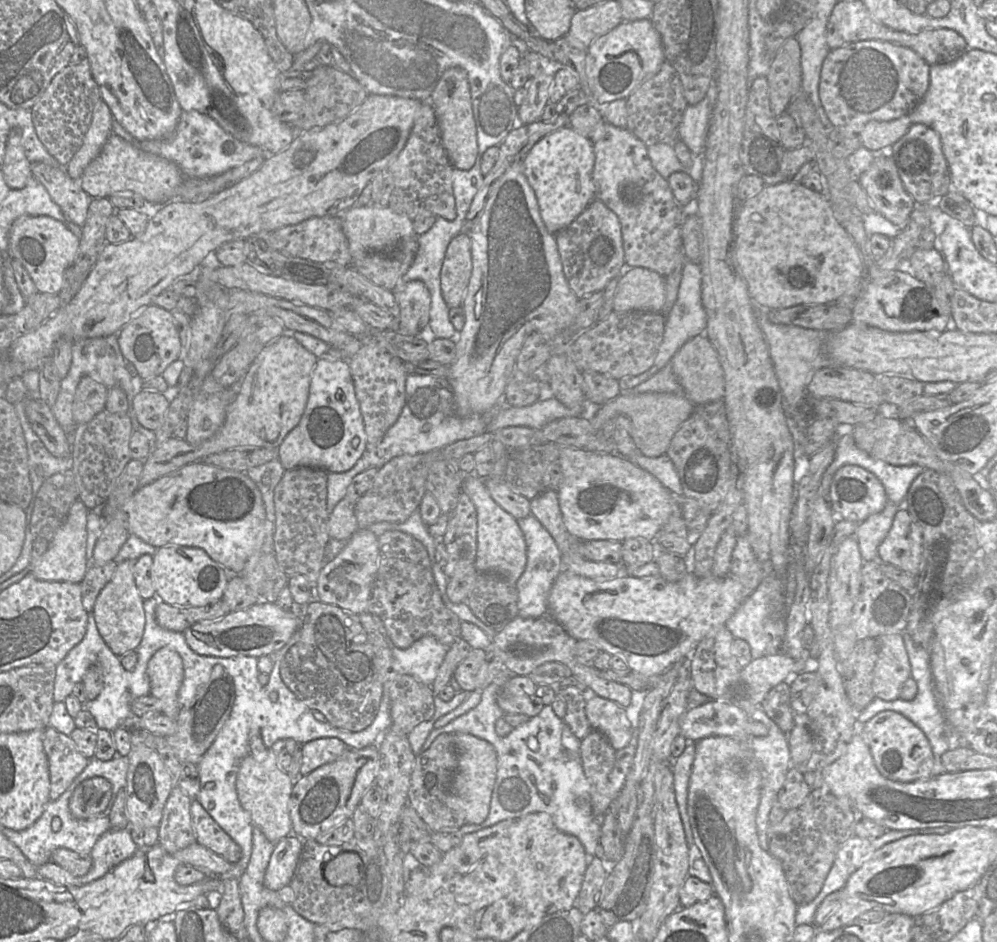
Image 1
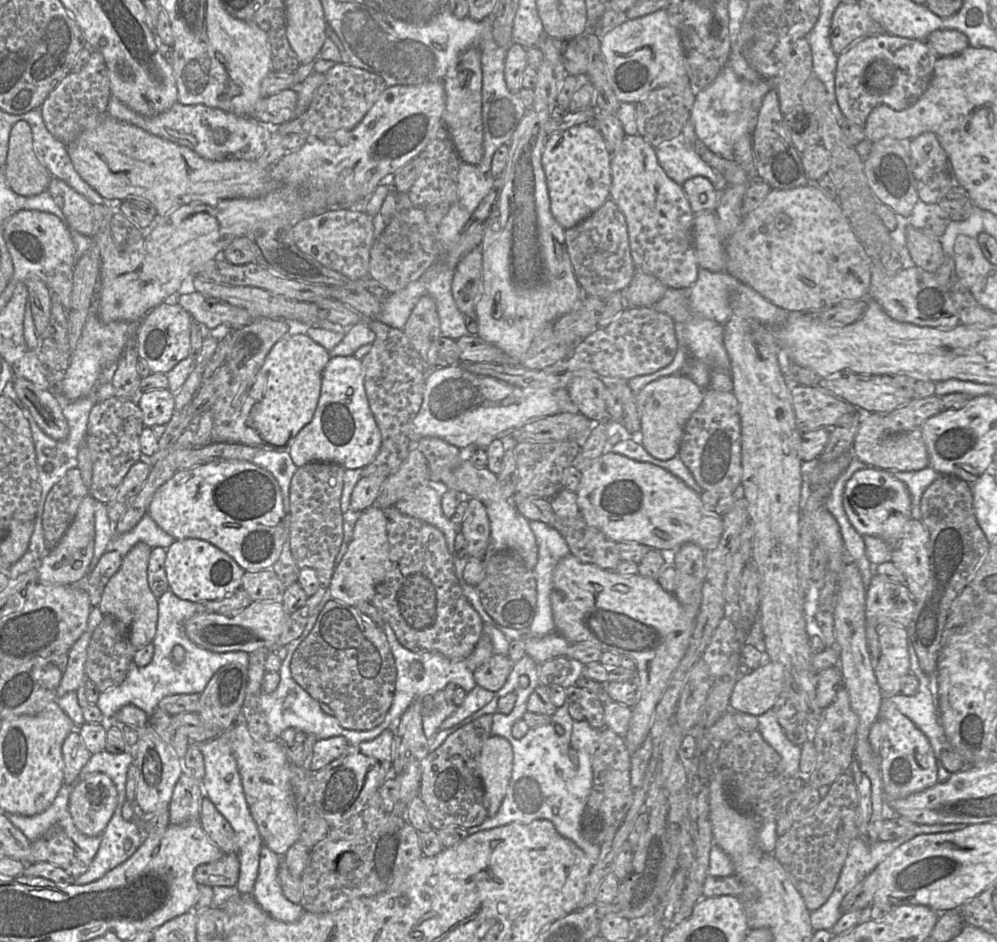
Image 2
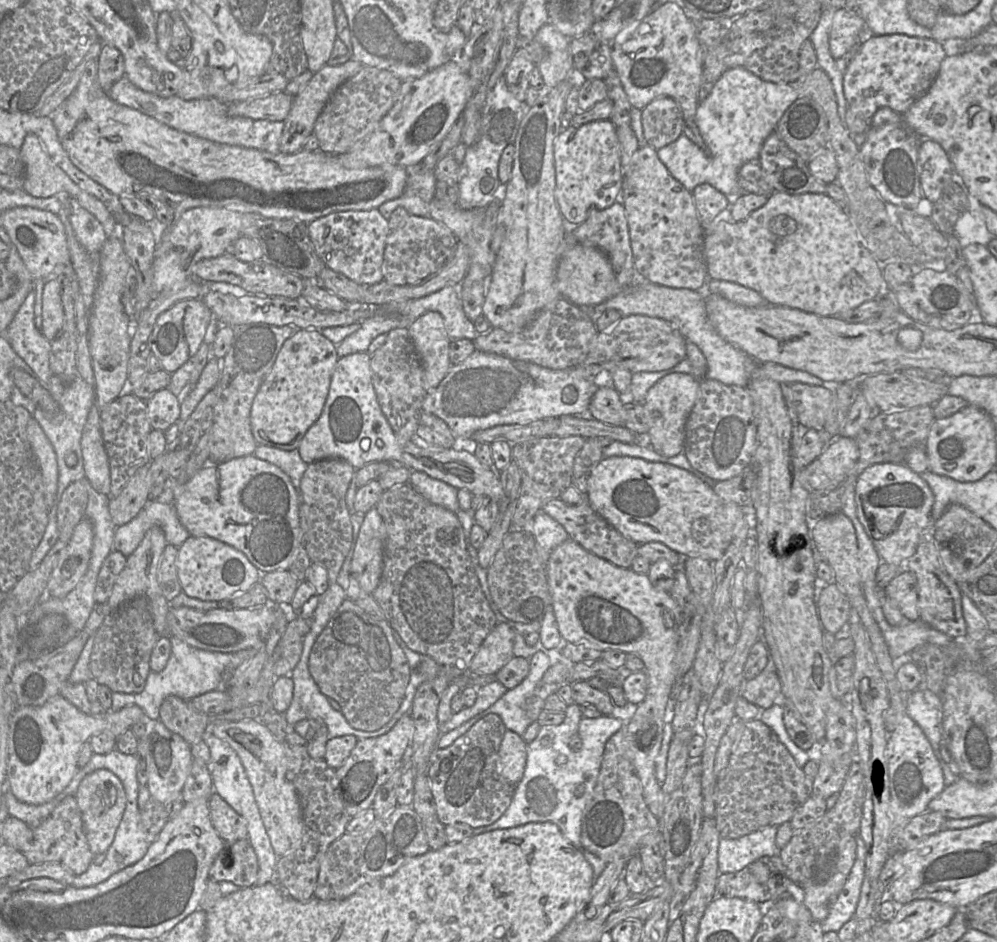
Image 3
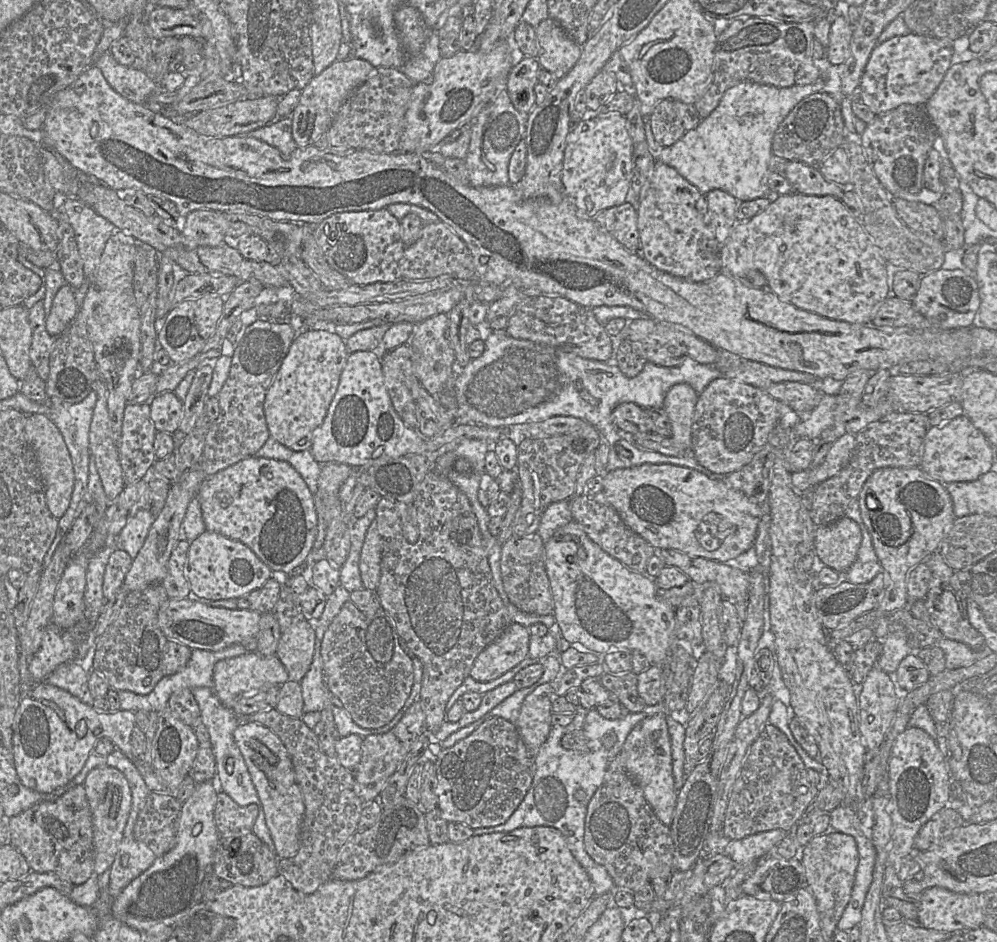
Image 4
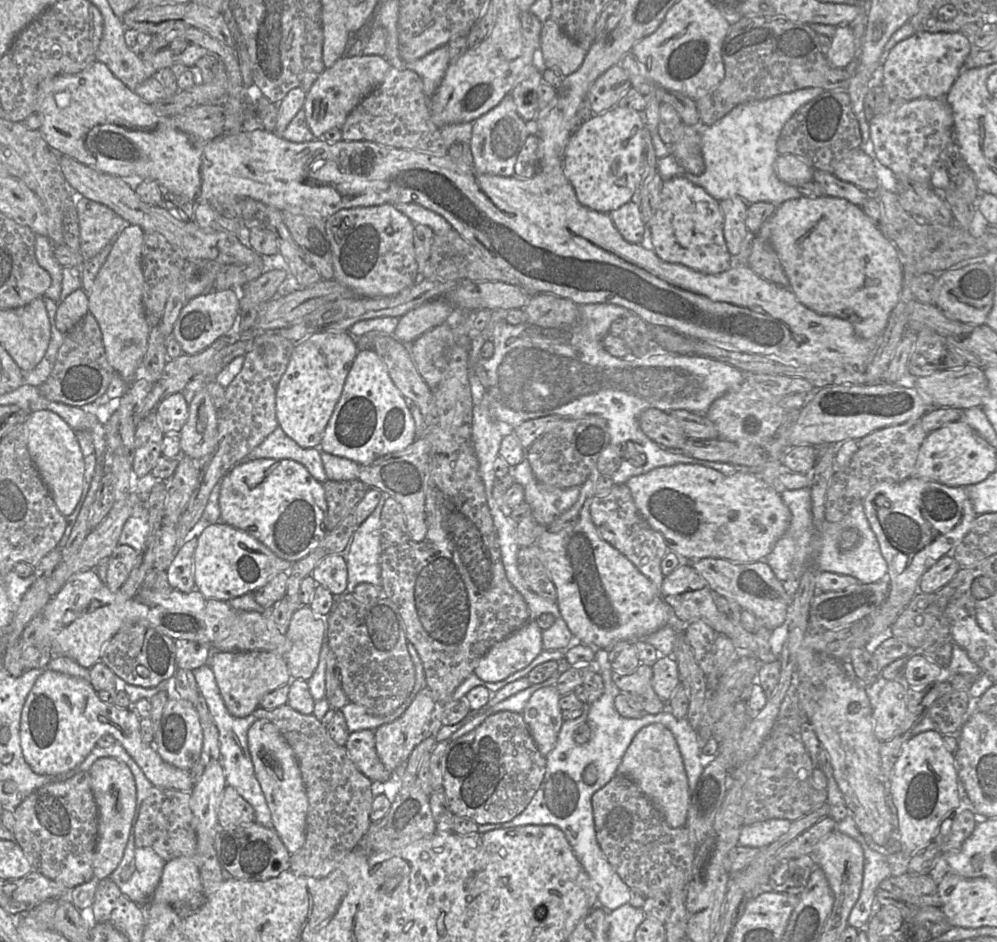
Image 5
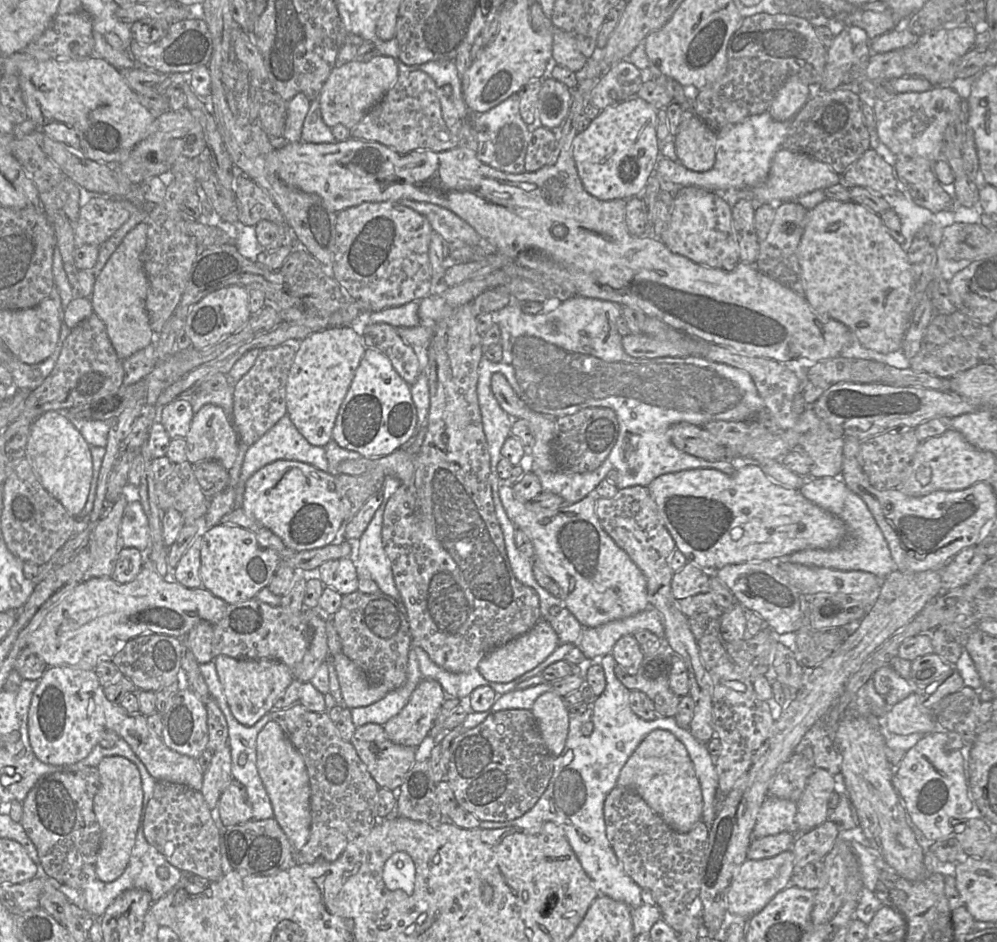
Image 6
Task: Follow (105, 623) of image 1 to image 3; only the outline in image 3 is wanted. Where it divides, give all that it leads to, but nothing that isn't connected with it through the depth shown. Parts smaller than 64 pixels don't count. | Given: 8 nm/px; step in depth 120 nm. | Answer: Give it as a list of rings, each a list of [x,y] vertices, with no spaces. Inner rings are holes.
[[[153,526],[150,528],[139,546],[127,557],[126,564],[117,577],[112,593],[107,601],[111,608],[117,609],[138,596],[146,597],[150,603],[154,628],[160,636],[168,635],[166,616],[169,606],[168,601],[162,595],[157,579],[160,558],[166,546],[167,542],[161,527]]]

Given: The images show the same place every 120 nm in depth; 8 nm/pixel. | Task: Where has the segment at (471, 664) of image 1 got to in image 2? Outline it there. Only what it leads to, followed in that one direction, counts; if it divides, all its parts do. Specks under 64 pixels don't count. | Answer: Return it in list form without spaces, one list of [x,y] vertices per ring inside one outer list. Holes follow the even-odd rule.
[[[494,654],[473,671],[473,677],[478,686],[496,692],[505,684],[514,664],[507,655]]]

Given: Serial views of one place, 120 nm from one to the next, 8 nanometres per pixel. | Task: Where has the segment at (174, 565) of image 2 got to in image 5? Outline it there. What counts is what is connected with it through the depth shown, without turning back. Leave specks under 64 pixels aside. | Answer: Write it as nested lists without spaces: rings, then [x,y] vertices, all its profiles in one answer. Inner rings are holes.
[[[217,522],[207,526],[198,536],[193,556],[195,589],[206,598],[228,602],[253,593],[280,572],[288,571],[292,565],[245,531]]]

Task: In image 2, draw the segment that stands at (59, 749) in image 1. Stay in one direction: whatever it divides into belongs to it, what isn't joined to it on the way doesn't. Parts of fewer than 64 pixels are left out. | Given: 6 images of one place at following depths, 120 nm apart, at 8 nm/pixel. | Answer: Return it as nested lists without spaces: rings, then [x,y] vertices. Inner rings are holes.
[[[78,729],[69,733],[62,745],[64,785],[73,784],[91,756],[78,733]]]

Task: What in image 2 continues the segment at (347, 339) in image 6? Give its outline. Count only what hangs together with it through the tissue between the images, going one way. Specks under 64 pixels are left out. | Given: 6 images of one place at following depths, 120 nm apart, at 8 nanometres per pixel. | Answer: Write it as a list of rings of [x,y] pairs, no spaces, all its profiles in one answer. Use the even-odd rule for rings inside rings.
[[[286,333],[267,354],[243,402],[238,418],[229,425],[216,428],[213,422],[211,441],[243,443],[257,448],[289,452],[296,435],[313,418],[320,397],[322,373],[330,358],[330,352],[308,335]]]

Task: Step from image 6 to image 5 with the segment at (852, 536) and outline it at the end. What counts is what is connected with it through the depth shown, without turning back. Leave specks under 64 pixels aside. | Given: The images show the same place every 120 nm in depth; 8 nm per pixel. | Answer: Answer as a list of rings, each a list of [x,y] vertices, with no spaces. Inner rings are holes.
[[[809,487],[797,490],[781,489],[779,492],[791,512],[791,522],[785,534],[777,540],[764,561],[772,568],[781,582],[798,583],[802,573],[810,565],[820,572],[828,571],[852,576],[862,584],[874,583],[887,577],[887,563],[865,515],[862,502],[855,505],[840,522],[829,522],[823,519],[815,524]],[[848,528],[858,531],[860,542],[854,549],[842,552],[838,547],[838,541],[841,532]]]

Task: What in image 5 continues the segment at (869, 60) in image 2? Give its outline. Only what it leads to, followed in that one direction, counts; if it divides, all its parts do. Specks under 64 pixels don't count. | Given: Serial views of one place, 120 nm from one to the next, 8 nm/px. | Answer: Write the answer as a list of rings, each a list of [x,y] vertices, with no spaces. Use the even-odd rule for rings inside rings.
[[[916,32],[888,52],[882,63],[881,84],[891,101],[945,97],[972,51],[972,41],[959,32]]]

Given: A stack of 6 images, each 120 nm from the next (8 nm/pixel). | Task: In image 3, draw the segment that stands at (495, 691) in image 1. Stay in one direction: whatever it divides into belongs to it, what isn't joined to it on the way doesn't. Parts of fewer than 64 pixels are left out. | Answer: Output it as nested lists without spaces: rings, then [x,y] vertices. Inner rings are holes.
[[[538,651],[529,659],[530,670],[527,677],[516,687],[507,690],[493,705],[491,705],[486,710],[477,714],[469,721],[465,722],[461,726],[453,729],[452,731],[440,734],[436,742],[436,747],[438,749],[444,749],[450,746],[458,737],[466,733],[479,719],[483,718],[488,714],[498,715],[502,722],[504,723],[507,730],[517,733],[523,736],[527,727],[537,721],[539,714],[544,707],[545,699],[556,693],[559,688],[568,683],[552,683],[544,684],[542,682],[542,677],[547,669],[552,665],[550,657],[545,653],[545,651]],[[627,702],[625,706],[615,708],[611,716],[591,719],[582,716],[579,705],[572,704],[564,712],[565,718],[561,724],[541,726],[537,737],[527,744],[523,777],[516,785],[508,809],[494,823],[473,828],[473,835],[530,822],[553,822],[568,842],[582,849],[583,856],[591,865],[595,878],[598,877],[605,869],[606,863],[597,855],[582,848],[580,839],[582,817],[597,783],[606,742],[633,717],[637,706]],[[576,733],[582,742],[579,751],[574,751],[569,746],[571,737]],[[578,786],[583,786],[584,791],[581,796],[576,797],[574,792]]]

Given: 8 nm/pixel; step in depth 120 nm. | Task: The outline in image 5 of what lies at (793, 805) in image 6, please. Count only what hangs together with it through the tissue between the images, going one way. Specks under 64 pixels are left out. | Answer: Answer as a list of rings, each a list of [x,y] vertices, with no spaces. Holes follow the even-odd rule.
[[[775,818],[743,826],[738,845],[759,849],[766,847],[786,833],[791,823],[788,819]]]

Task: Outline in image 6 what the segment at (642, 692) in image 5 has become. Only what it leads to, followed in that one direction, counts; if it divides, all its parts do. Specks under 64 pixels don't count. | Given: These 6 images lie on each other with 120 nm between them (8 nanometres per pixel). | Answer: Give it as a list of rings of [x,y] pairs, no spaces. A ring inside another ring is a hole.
[[[665,645],[652,656],[644,656],[635,675],[627,674],[618,664],[614,668],[616,677],[627,689],[643,692],[652,700],[659,717],[674,717],[681,699],[669,686],[674,655]]]

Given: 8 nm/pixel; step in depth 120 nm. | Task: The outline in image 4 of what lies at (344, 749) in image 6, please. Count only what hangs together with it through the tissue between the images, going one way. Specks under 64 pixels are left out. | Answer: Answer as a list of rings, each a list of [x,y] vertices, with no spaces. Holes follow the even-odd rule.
[[[277,709],[262,710],[249,717],[243,717],[243,719],[244,722],[258,722],[272,730],[283,742],[291,758],[295,780],[303,796],[305,813],[301,823],[300,847],[295,855],[279,859],[278,875],[284,877],[297,891],[303,894],[312,894],[331,879],[339,851],[347,840],[357,832],[361,812],[366,804],[355,792],[355,780],[352,772],[341,766],[335,756],[328,756],[320,750],[318,736],[302,719],[289,717]]]

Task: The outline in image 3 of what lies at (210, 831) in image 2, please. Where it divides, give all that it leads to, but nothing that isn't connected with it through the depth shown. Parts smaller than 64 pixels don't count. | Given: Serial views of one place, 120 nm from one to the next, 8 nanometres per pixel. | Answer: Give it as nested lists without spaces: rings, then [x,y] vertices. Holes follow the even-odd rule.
[[[214,791],[208,801],[211,823],[224,842],[248,839],[247,820],[243,816]]]

